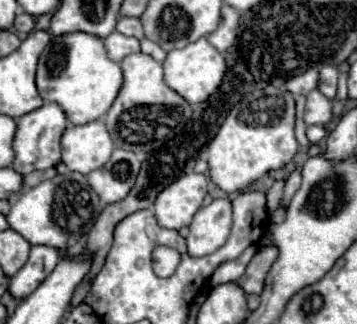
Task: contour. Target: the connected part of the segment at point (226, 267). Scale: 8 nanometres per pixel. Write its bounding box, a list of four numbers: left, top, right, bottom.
[212,245,256,283]

